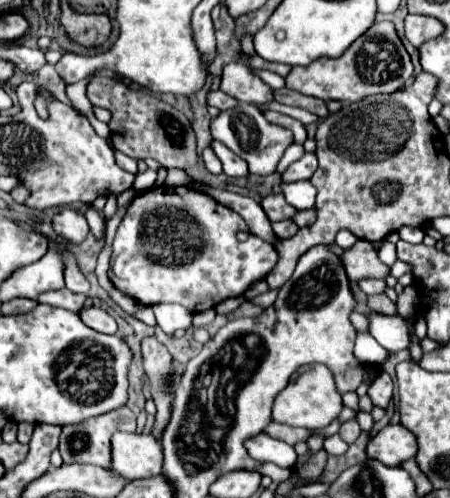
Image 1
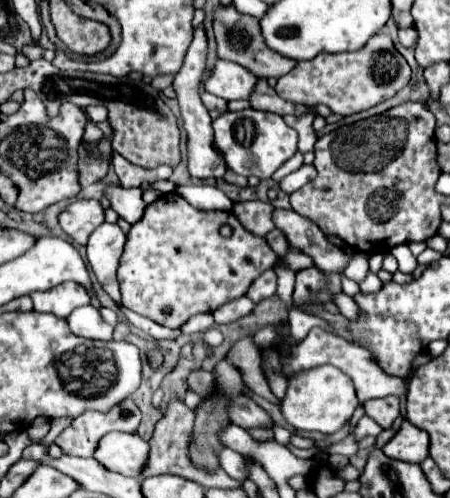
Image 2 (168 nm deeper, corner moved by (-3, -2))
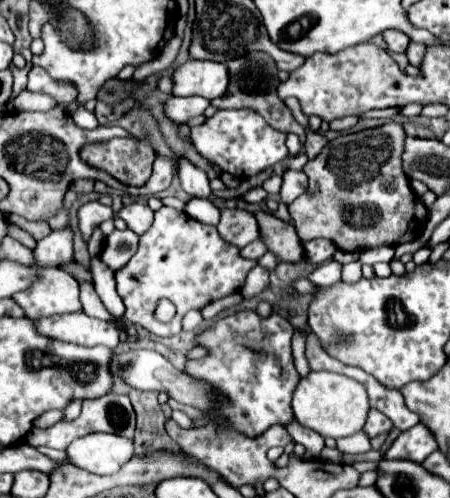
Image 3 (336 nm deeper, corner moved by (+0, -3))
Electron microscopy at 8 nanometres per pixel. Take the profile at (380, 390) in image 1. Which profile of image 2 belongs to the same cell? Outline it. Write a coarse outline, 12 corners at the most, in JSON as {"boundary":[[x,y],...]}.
{"boundary":[[369,399],[363,409],[383,429],[399,417],[399,399]]}

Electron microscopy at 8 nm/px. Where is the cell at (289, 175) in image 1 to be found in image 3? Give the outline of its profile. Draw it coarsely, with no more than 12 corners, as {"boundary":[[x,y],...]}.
{"boundary":[[290,170],[282,178],[280,198],[294,202],[306,190],[308,176]]}

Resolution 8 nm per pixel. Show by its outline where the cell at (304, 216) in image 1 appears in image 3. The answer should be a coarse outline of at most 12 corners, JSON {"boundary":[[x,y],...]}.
{"boundary":[[256,212],[260,238],[282,262],[304,262],[290,222]]}

